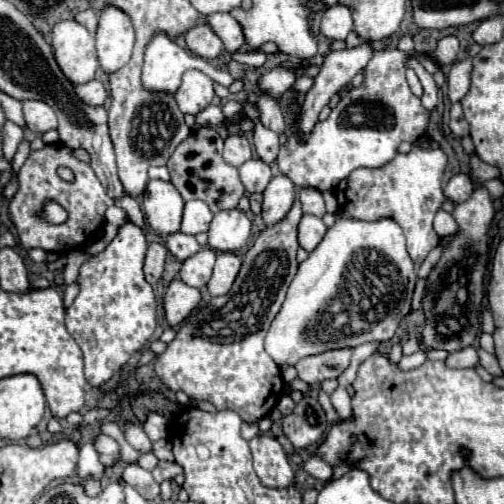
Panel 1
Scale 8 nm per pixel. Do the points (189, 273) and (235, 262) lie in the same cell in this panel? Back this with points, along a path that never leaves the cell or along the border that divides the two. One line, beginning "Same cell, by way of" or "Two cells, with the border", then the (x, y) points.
Two cells, with the border (205, 289), (207, 283), (209, 282), (209, 279), (211, 279), (211, 275), (213, 274), (213, 269), (217, 260), (218, 252)

